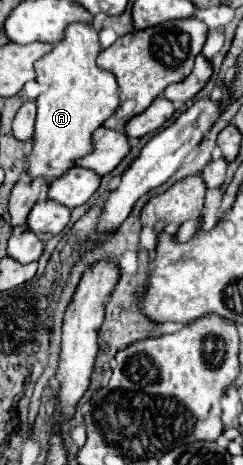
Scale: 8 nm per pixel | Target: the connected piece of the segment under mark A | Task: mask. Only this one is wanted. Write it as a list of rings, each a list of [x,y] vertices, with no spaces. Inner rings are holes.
[[[71,24],[65,40],[53,44],[53,50],[37,62],[37,82],[41,96],[37,98],[37,122],[33,134],[33,150],[27,156],[29,180],[43,178],[47,184],[67,174],[75,162],[93,152],[93,132],[117,110],[119,88],[111,72],[97,70],[99,30],[89,24]]]

